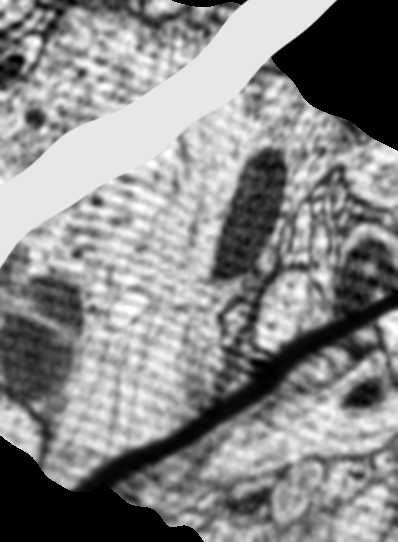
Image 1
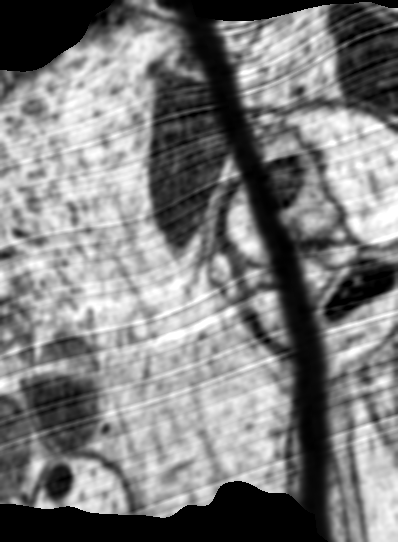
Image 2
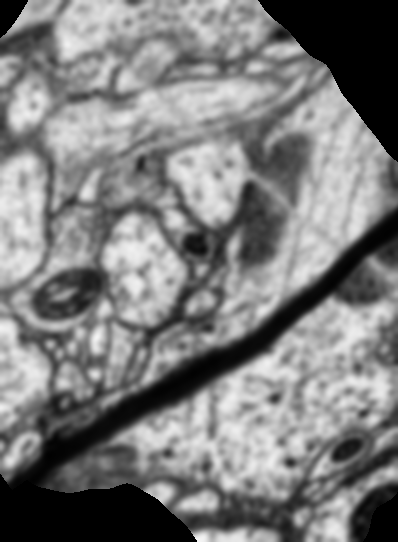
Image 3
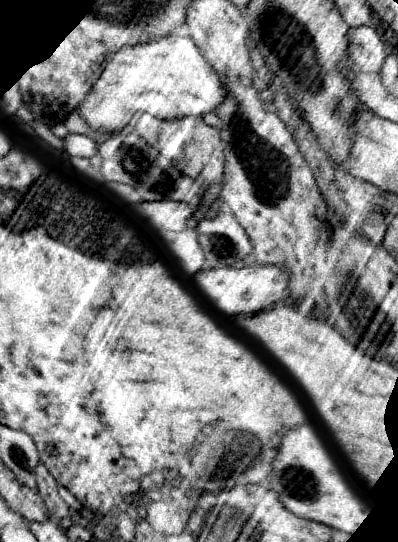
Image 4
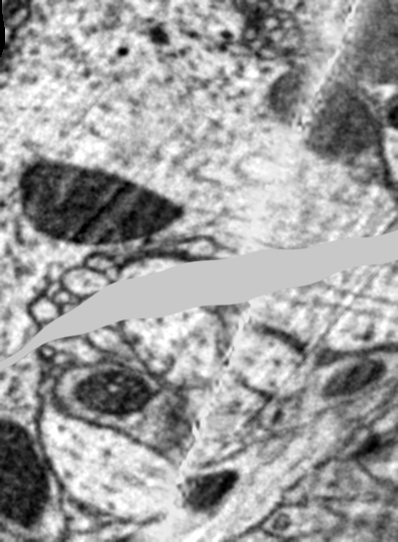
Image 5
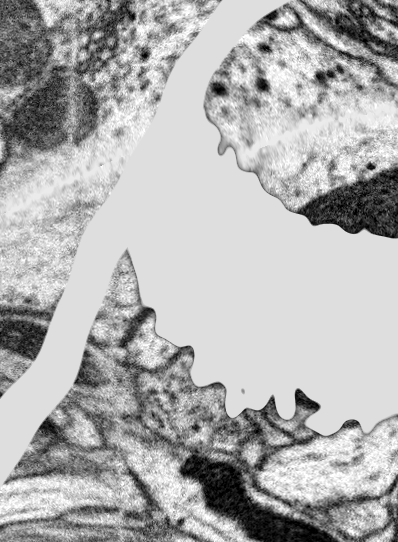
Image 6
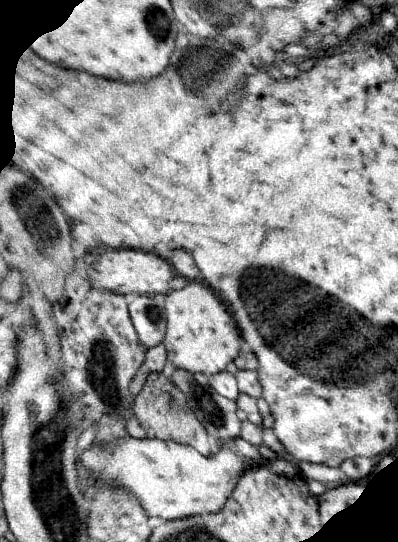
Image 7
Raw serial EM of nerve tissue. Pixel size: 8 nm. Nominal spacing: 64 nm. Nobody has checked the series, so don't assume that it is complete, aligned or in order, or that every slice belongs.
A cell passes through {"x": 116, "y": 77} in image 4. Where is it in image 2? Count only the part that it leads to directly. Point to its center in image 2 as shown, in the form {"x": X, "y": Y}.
{"x": 372, "y": 170}

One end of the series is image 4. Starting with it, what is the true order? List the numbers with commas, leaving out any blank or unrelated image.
4, 7, 6, 2, 5, 1, 3

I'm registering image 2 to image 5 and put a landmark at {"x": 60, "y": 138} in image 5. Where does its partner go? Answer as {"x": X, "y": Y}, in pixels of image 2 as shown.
{"x": 127, "y": 130}

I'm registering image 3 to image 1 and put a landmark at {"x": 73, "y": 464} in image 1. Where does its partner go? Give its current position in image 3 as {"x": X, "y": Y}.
{"x": 372, "y": 147}

